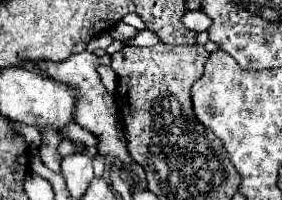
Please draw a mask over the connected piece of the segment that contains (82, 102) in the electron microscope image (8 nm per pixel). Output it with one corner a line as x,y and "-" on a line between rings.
79,52
79,54
73,54
69,56
65,62
35,62
37,68
61,82
61,84
71,84
75,90
77,90
77,110
75,110
75,122
89,130
95,138
97,138
97,150
99,154
105,158
107,164
111,164
113,160
119,160
119,170
129,170
131,166
131,156
129,156
129,150
127,150
127,140
123,138
121,130
117,128
117,108
115,108
115,102
113,102
113,94
109,94
97,74
97,56
91,54
91,52

